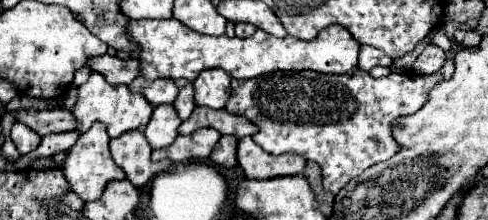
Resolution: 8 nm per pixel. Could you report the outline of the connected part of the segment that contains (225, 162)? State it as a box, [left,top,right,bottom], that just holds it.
[211,136,239,168]

